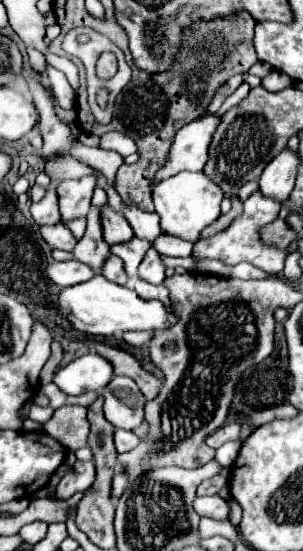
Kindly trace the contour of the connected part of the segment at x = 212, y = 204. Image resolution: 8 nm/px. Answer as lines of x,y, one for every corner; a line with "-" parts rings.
182,171
178,175
168,177
162,183
158,183
152,191
152,199
154,199
154,205
156,205
156,213
162,219
160,221
162,231
194,243
194,241
200,239
200,231
206,225
210,225
212,221
218,219
224,193
202,171
198,171
198,173

